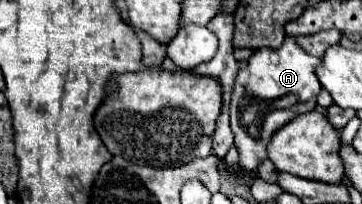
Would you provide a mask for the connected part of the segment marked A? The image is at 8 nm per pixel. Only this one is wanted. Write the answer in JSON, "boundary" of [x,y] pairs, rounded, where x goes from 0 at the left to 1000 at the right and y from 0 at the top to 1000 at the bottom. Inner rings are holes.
{"boundary":[[[793,172],[771,240],[721,230],[699,250],[699,270],[682,289],[682,328],[655,358],[633,564],[649,711],[660,730],[660,809],[677,838],[710,858],[710,799],[738,770],[732,711],[743,701],[754,642],[820,564],[870,534],[876,466],[887,446],[876,368],[865,368],[865,328],[876,328],[876,309],[887,309],[887,289],[837,250],[815,181]]]}

